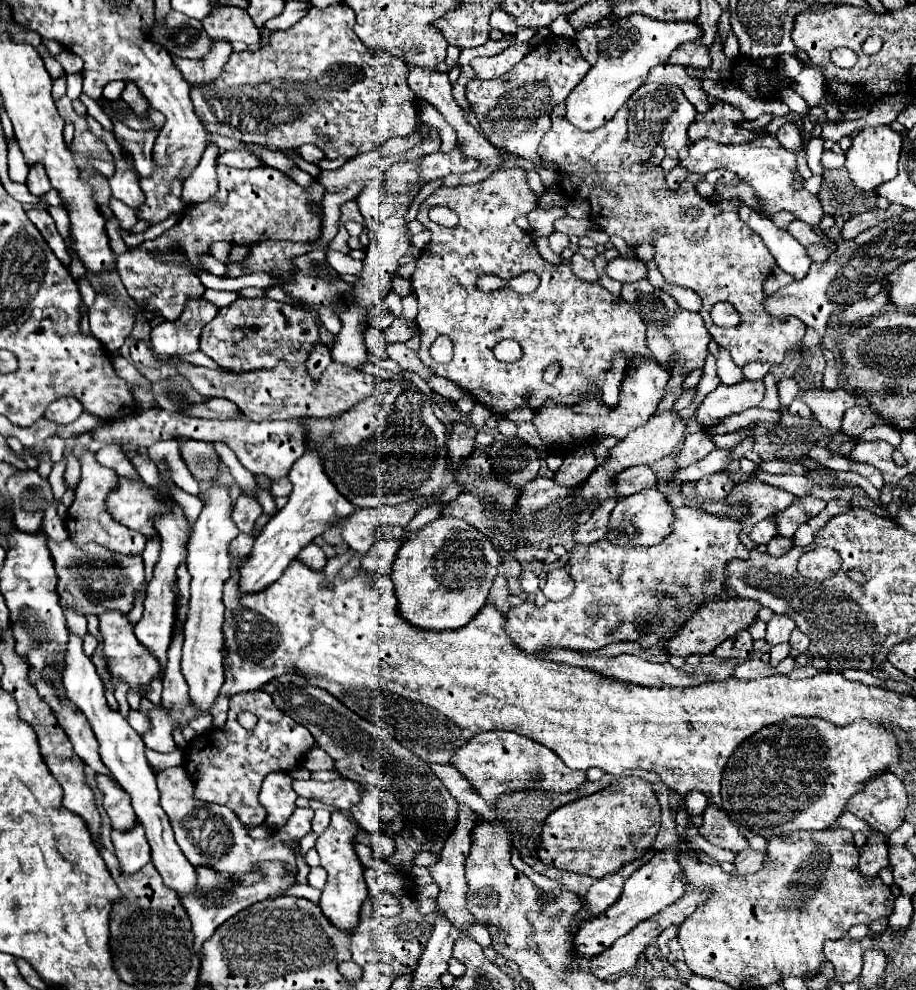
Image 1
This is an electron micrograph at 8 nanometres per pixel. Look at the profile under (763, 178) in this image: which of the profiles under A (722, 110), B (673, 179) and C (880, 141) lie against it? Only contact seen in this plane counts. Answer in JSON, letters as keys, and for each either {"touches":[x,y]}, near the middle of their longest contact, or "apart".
{"A":{"touches":[724,142]},"B":{"touches":[684,167]},"C":"apart"}

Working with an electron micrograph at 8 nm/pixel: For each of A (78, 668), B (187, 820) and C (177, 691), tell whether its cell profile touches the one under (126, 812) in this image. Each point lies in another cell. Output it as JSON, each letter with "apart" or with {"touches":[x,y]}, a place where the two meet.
{"A":{"touches":[127,794]},"B":"apart","C":"apart"}

